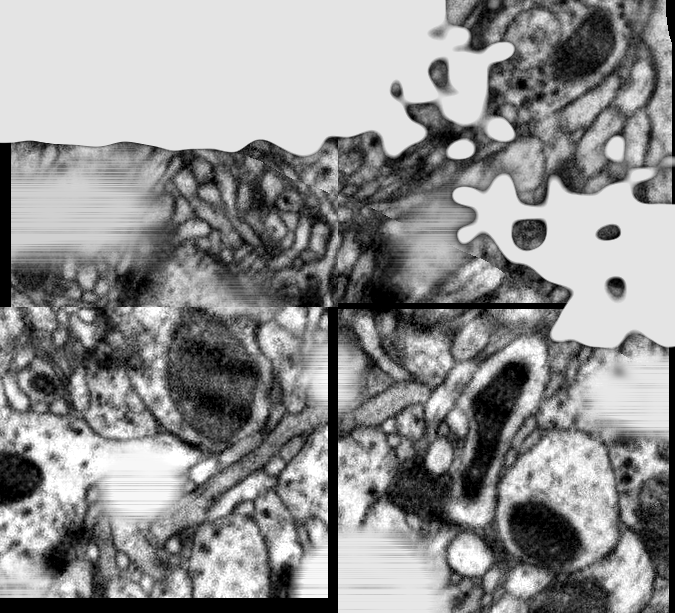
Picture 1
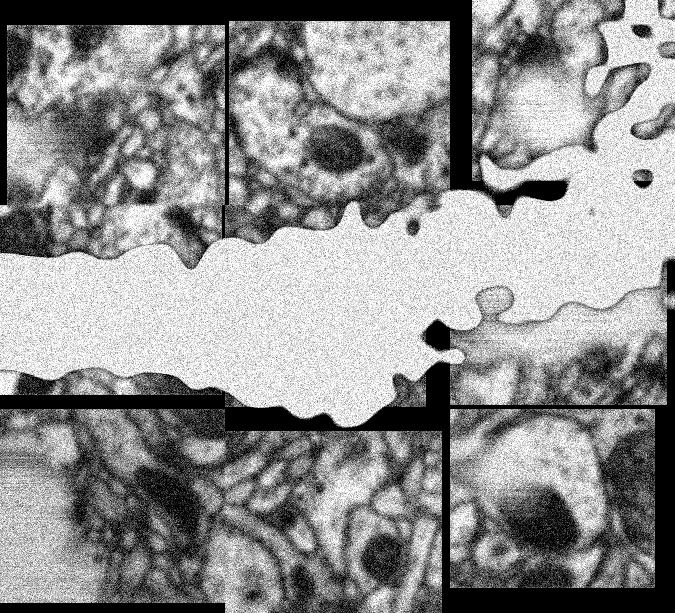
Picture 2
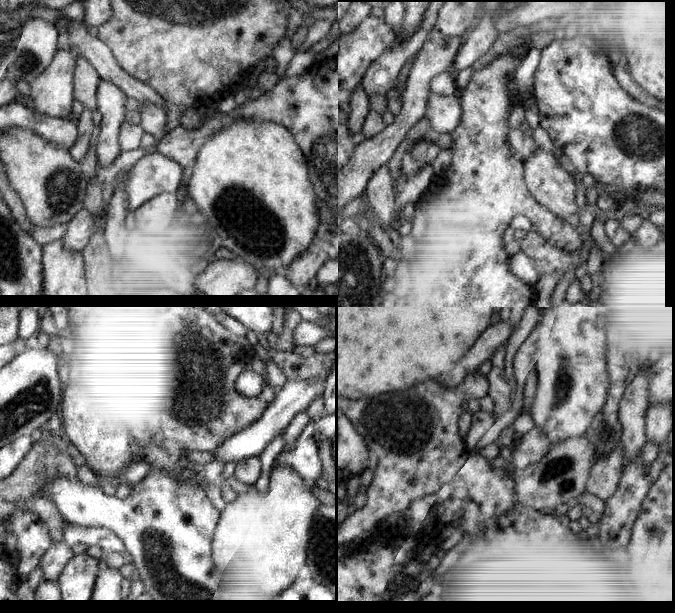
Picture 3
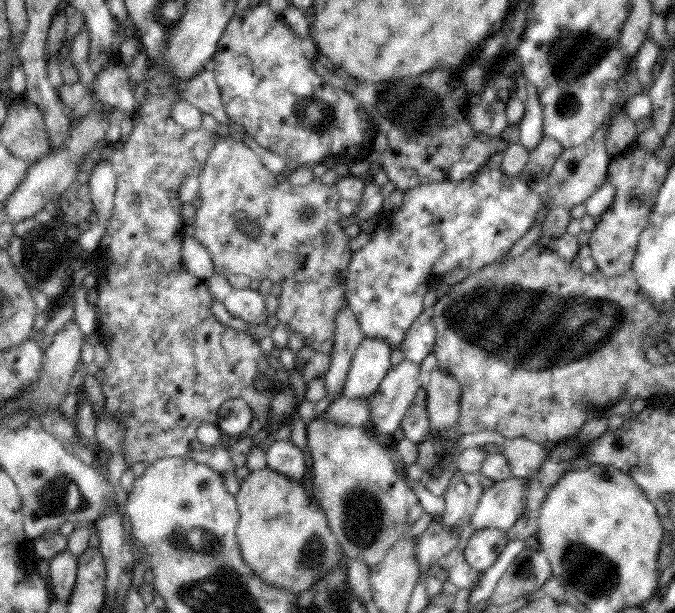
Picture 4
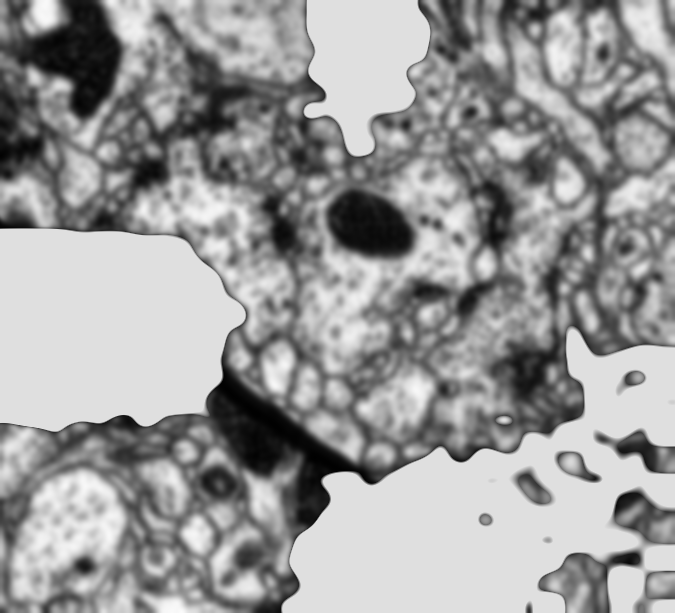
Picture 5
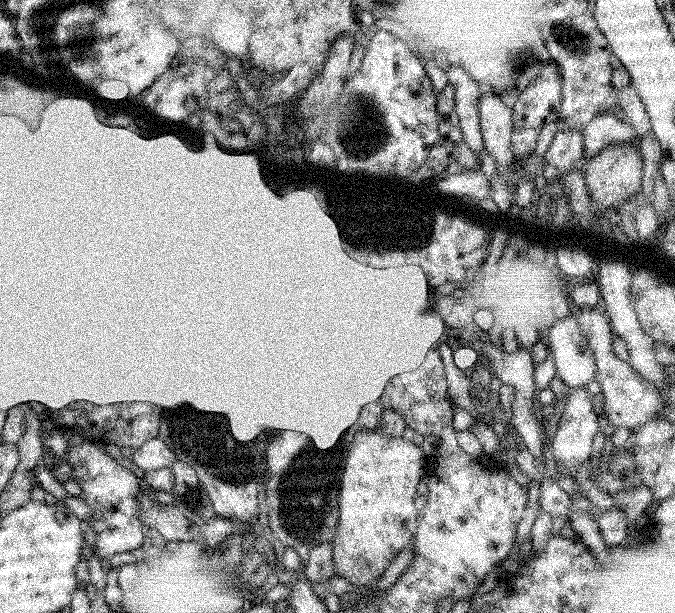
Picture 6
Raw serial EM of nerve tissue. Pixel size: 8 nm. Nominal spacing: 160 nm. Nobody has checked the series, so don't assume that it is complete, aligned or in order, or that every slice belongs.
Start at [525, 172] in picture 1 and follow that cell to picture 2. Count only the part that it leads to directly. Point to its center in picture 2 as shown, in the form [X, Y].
[577, 32]

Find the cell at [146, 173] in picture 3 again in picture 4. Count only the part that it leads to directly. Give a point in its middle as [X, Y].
[500, 507]

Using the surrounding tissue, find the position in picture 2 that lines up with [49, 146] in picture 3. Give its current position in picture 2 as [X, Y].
[370, 501]

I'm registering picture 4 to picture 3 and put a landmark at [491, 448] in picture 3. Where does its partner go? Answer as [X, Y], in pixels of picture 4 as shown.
[485, 169]

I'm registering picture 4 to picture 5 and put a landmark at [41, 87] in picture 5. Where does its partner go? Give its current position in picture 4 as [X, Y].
[623, 75]

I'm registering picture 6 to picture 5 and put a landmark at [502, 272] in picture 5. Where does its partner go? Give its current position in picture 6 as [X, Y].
[503, 255]

